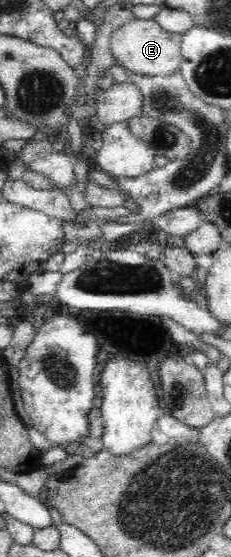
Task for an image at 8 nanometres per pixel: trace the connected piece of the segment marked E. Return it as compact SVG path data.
M135 19L117 27L110 40L110 52L119 66L137 74L166 77L178 70L181 60L182 35L163 30L155 20Z

